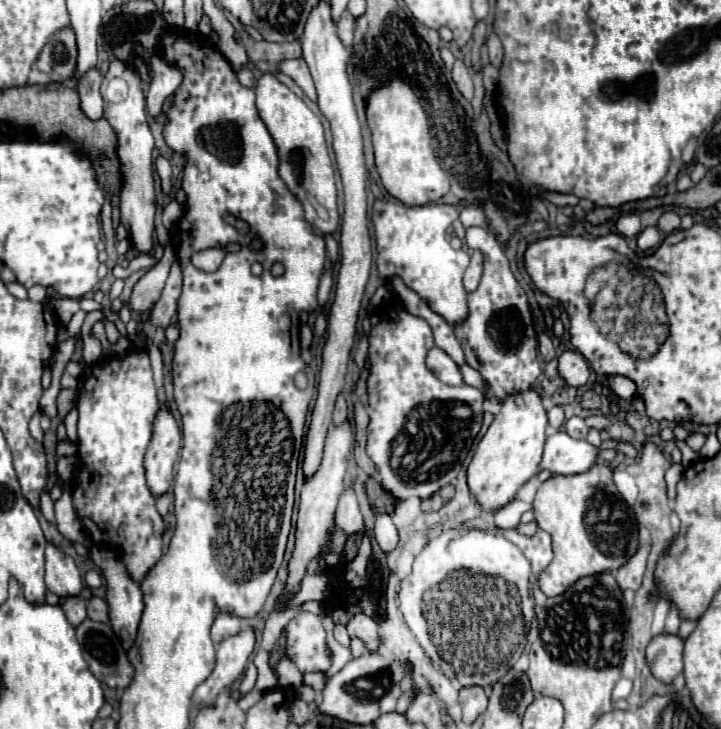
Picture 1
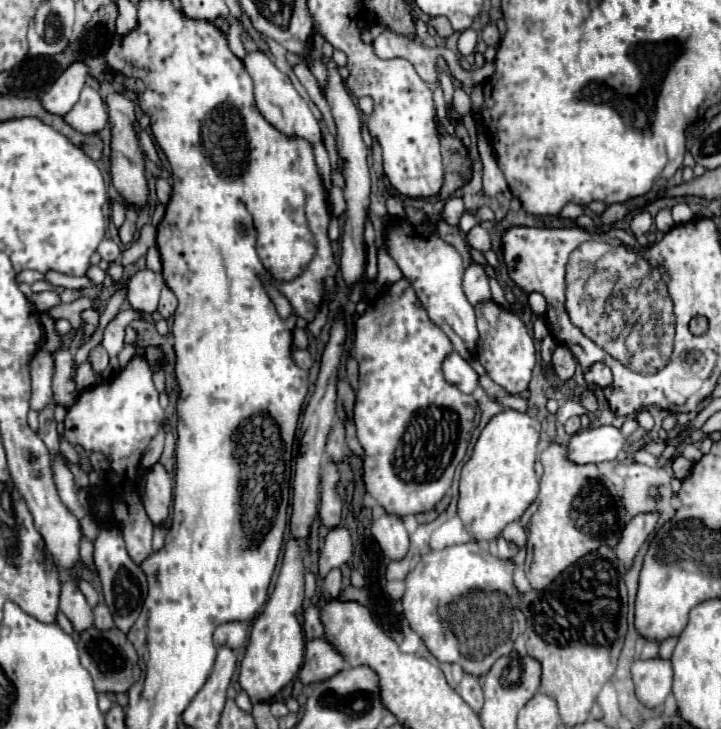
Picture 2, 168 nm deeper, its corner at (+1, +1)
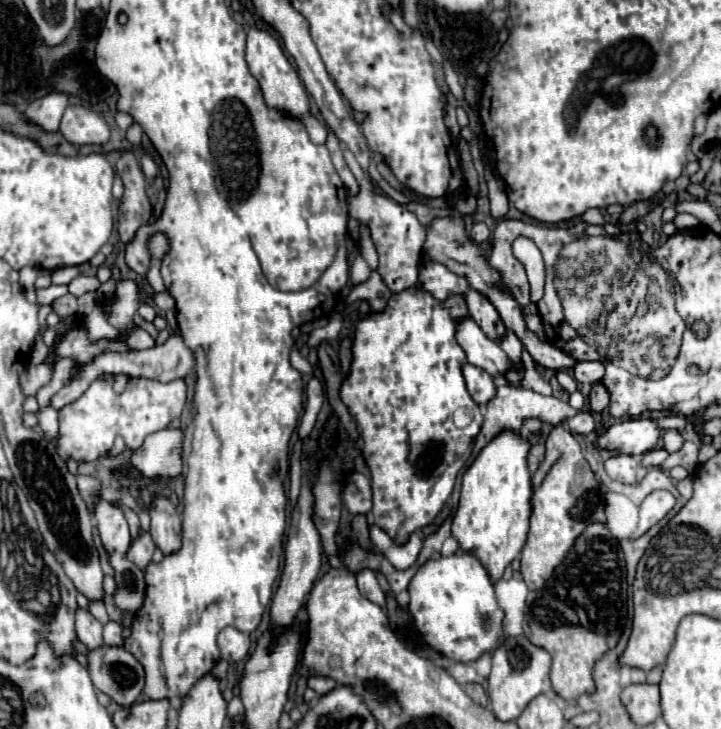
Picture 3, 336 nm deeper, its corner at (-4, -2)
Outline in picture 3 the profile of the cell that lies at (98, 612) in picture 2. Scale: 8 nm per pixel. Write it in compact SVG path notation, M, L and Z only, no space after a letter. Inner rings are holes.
M110 621L104 625L104 643L112 645L112 647L122 647L124 639L122 639L122 625L116 621Z

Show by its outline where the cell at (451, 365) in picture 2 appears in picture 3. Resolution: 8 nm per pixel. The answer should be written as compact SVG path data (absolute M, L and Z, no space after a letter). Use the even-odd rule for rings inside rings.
M466 363L464 365L464 379L466 379L466 387L468 387L472 399L478 405L486 405L496 395L494 379L484 369L478 369L478 367Z

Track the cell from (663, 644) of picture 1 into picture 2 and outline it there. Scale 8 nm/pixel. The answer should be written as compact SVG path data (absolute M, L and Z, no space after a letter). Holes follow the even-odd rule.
M649 658L649 660L635 660L631 666L633 682L637 698L649 706L655 708L665 702L667 694L673 686L673 664L665 658Z

